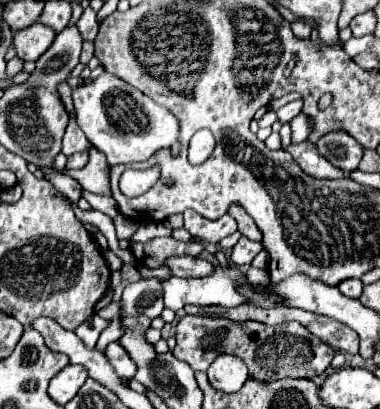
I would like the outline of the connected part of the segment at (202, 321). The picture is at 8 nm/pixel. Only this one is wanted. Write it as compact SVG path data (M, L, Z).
M183 316L177 322L177 346L173 356L185 360L193 370L207 370L221 354L237 356L245 362L249 376L259 382L273 382L279 378L313 378L323 374L335 356L329 344L311 336L299 322L267 326L259 322L233 322L211 316Z

